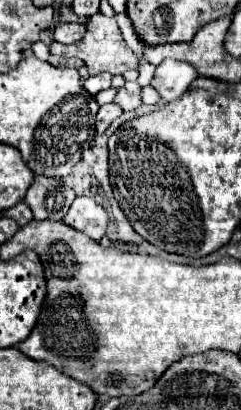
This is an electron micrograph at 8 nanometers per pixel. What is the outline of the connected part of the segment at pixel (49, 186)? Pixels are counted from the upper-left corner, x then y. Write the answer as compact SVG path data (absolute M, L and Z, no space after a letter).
M37 175L25 195L25 203L33 211L33 219L55 219L61 221L69 211L75 193L71 187L63 185L59 177Z

